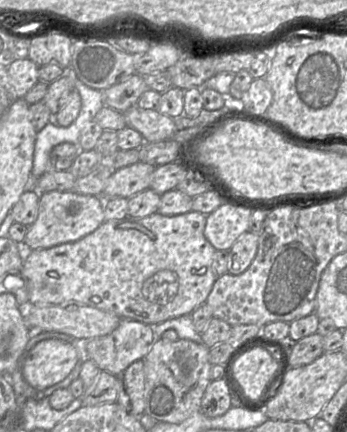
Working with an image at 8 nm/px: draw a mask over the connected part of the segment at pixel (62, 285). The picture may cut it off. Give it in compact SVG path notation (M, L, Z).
M194 210L178 215L155 212L146 217L127 214L121 219L103 221L93 232L73 242L24 251L19 272L26 282L28 301L33 305L57 305L75 301L151 327L167 319L190 315L198 305L205 303L215 279L212 269L215 249L203 234L206 216Z

